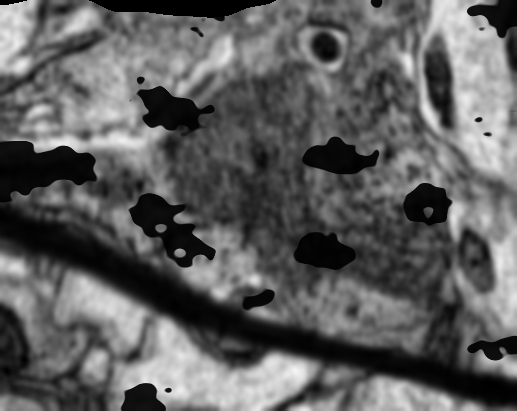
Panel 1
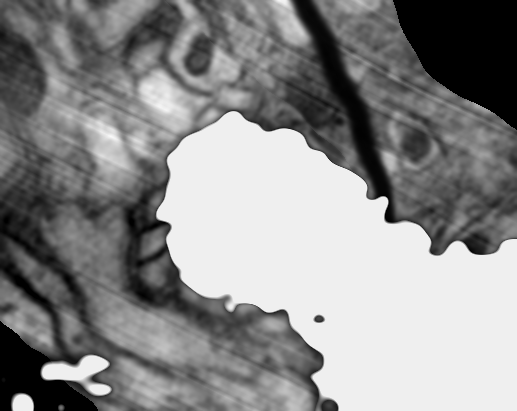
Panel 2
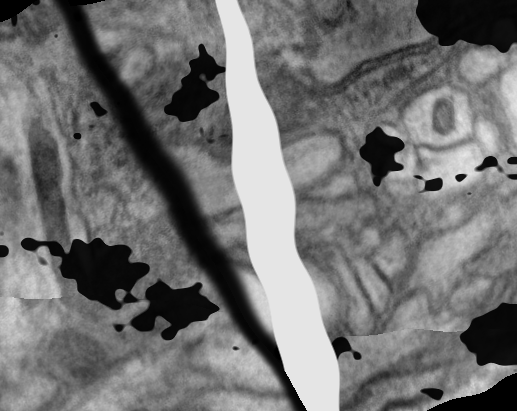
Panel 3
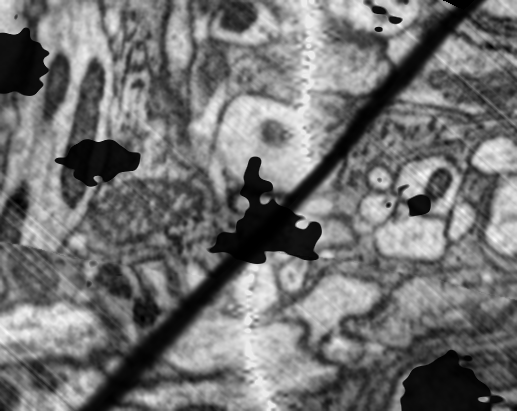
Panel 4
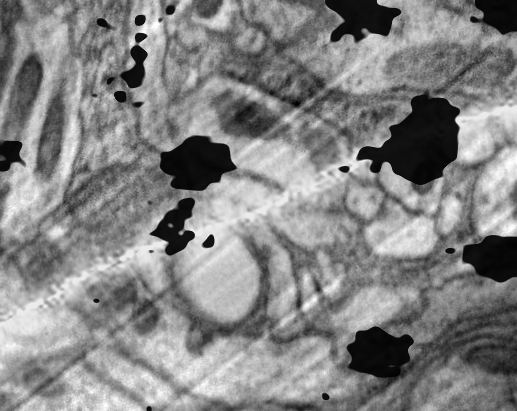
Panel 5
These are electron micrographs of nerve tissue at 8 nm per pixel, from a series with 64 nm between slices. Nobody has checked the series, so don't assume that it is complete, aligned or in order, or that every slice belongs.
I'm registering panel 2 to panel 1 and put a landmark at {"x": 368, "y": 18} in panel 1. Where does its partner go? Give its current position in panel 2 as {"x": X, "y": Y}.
{"x": 470, "y": 162}

